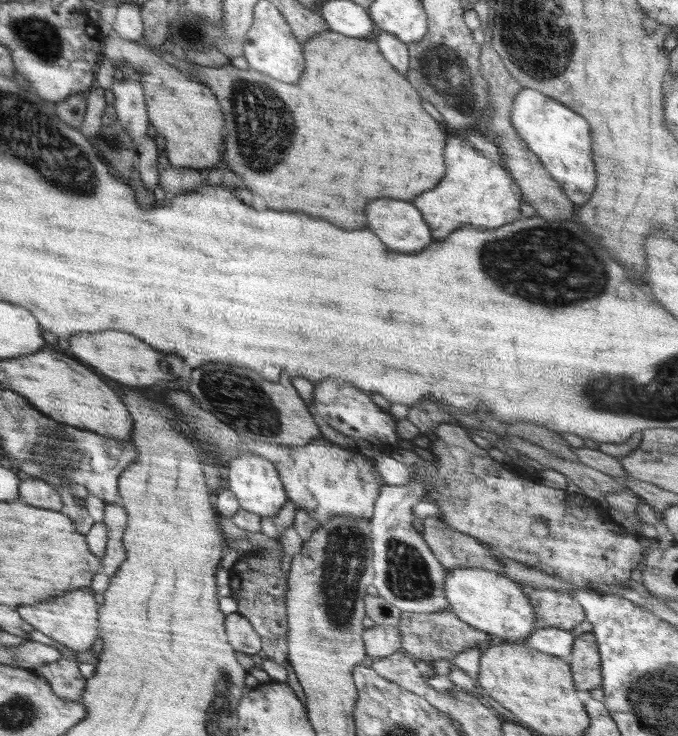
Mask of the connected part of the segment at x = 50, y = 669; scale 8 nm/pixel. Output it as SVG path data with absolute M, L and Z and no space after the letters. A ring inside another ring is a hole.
M62 658L56 662L34 667L32 671L48 681L52 692L58 695L58 698L78 701L87 685L87 679L80 674L76 660Z

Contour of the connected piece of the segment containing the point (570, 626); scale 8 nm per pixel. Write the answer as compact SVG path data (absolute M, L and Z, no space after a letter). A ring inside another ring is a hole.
M535 589L527 597L536 615L534 631L556 627L572 632L575 626L585 620L582 605L566 591Z

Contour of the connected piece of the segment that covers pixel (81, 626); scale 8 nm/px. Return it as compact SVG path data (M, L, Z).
M89 588L68 590L68 592L63 592L60 598L57 596L56 600L44 602L40 606L18 606L16 608L22 620L75 653L83 653L91 649L99 638L98 609L99 604L94 599L94 592Z

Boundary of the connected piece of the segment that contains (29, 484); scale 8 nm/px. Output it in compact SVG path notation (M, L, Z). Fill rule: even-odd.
M42 478L24 480L24 486L20 486L20 500L45 510L60 511L63 506L58 491Z

